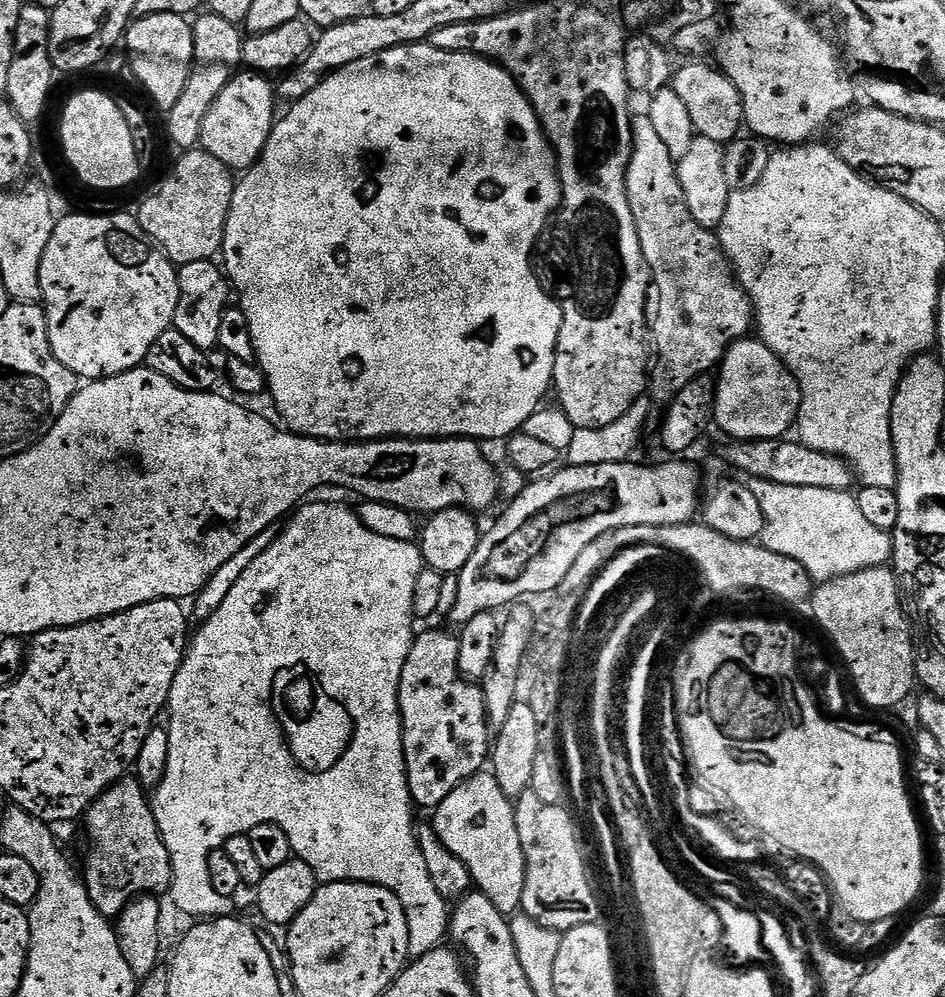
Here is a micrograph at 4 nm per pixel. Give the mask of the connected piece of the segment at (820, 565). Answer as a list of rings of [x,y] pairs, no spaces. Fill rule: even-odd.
[[[749,479],[747,485],[754,498],[758,498],[758,506],[762,506],[764,515],[764,529],[758,537],[759,543],[774,550],[774,554],[786,554],[786,558],[802,562],[813,582],[842,578],[846,574],[858,574],[870,568],[883,568],[891,561],[891,532],[878,530],[878,526],[866,519],[851,491],[839,492],[814,486],[782,486],[778,482],[754,479]]]

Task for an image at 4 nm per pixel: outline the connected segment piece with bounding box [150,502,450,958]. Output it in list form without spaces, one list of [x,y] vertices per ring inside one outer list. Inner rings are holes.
[[[304,502],[287,517],[286,523],[276,533],[276,541],[258,554],[238,582],[226,594],[222,606],[210,614],[208,620],[195,629],[186,649],[184,661],[180,663],[178,674],[168,695],[166,727],[170,738],[170,758],[166,762],[166,774],[162,782],[151,793],[152,813],[158,822],[158,830],[170,854],[172,867],[171,895],[182,898],[187,914],[195,918],[215,918],[226,916],[233,911],[233,901],[218,894],[210,886],[208,859],[212,852],[219,852],[230,838],[247,836],[254,826],[273,824],[290,838],[290,846],[295,859],[306,862],[314,870],[320,884],[337,884],[339,880],[357,884],[377,884],[390,890],[402,902],[406,922],[410,930],[409,957],[430,954],[430,950],[441,947],[450,932],[450,904],[438,894],[430,870],[426,870],[426,858],[420,849],[421,837],[416,836],[416,824],[412,821],[414,805],[408,789],[406,762],[404,761],[404,731],[400,721],[400,679],[402,666],[410,654],[414,639],[412,624],[414,617],[414,582],[426,567],[420,545],[416,542],[398,542],[394,538],[382,538],[366,526],[355,511],[340,504],[312,504]]]

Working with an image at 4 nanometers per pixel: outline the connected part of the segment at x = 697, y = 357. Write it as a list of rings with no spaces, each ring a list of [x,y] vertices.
[[[652,130],[635,141],[626,178],[630,214],[634,214],[638,242],[648,263],[650,284],[654,289],[656,317],[650,320],[650,340],[656,343],[654,356],[657,360],[656,369],[650,372],[650,396],[652,392],[653,398],[663,406],[671,405],[684,388],[694,384],[700,376],[709,375],[721,363],[728,348],[745,339],[752,328],[753,297],[742,287],[737,273],[732,271],[732,263],[720,245],[719,235],[713,229],[703,228],[694,222],[694,214],[690,214],[690,206],[686,206],[677,163],[677,157],[670,154],[670,146],[664,137],[659,131]]]

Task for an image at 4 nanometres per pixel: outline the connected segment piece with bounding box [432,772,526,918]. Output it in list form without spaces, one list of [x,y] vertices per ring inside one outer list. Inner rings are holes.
[[[479,772],[450,792],[445,802],[434,810],[433,833],[455,857],[461,858],[470,870],[472,881],[509,918],[521,911],[522,890],[526,882],[526,858],[522,854],[522,842],[518,842],[518,826],[514,822],[513,801],[503,794],[497,779],[490,772]]]

